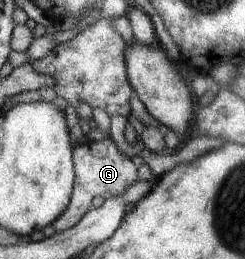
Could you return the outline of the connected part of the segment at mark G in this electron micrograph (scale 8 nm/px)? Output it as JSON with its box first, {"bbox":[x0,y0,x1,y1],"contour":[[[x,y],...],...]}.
{"bbox":[52,137,138,232],"contour":[[[111,137],[102,141],[90,141],[82,143],[73,150],[73,164],[75,167],[75,180],[73,192],[68,207],[52,223],[56,232],[63,232],[76,225],[84,214],[90,210],[91,201],[96,196],[104,199],[119,196],[137,181],[138,169],[129,157],[120,153],[117,145]]]}

